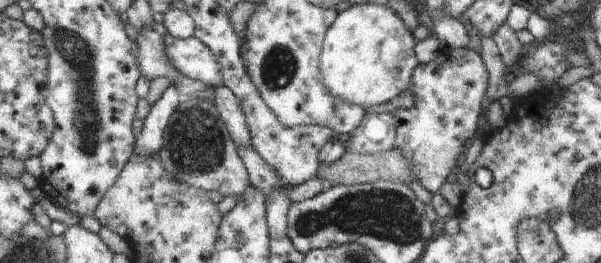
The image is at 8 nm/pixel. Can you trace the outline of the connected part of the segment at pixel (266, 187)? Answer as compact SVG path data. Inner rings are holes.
M240 146L237 152L248 170L249 182L252 187L260 190L267 196L272 191L272 188L278 185L279 177L262 159L262 156L257 153L254 146Z

